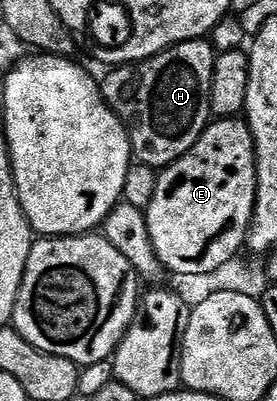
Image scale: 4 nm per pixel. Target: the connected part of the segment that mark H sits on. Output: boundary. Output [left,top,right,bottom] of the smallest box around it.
[101,39,215,170]

